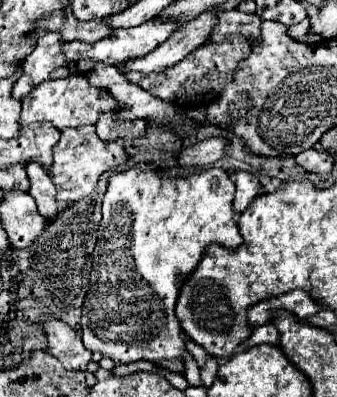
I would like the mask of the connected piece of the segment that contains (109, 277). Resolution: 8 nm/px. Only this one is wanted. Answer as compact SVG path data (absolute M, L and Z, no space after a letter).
M134 166L132 170L110 176L108 192L102 202L102 222L96 242L96 260L92 262L90 286L82 306L82 342L90 352L100 352L116 364L130 364L136 360L162 360L178 358L184 362L186 338L176 318L176 300L184 280L196 270L206 248L220 244L236 250L242 244L238 232L232 200L236 186L228 172L222 168L204 168L188 178L162 178L152 166Z

